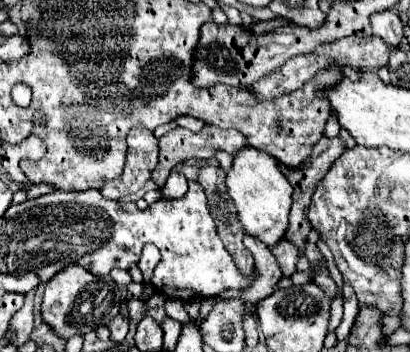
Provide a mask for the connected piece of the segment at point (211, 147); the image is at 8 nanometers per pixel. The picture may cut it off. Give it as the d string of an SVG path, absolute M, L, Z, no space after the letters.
M203 126L201 132L191 132L187 128L173 128L171 132L167 132L161 140L159 140L159 164L157 168L153 170L153 180L159 184L159 188L165 184L165 178L171 174L173 166L175 164L181 164L181 162L187 162L191 158L195 160L211 160L215 158L215 154L219 150L235 156L237 152L241 152L243 148L249 148L247 140L243 138L243 134L239 134L237 130L219 130L217 126Z

